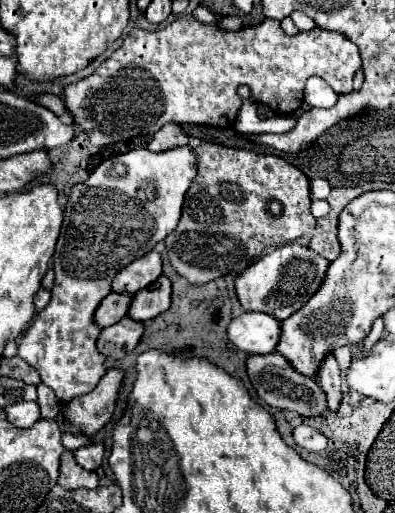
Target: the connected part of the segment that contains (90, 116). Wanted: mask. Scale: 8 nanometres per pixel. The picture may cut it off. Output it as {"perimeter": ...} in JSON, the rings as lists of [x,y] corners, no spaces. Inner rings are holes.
{"perimeter":[[[182,16],[180,20],[168,24],[164,30],[156,32],[132,28],[122,46],[102,62],[100,70],[64,86],[62,100],[74,118],[76,130],[84,132],[94,146],[108,146],[140,134],[152,136],[168,122],[208,124],[220,128],[232,126],[242,104],[242,98],[236,92],[240,84],[250,86],[254,102],[266,104],[276,114],[290,114],[300,106],[304,84],[310,76],[320,76],[338,94],[346,94],[352,92],[352,78],[358,68],[360,54],[356,44],[352,44],[346,36],[330,30],[314,28],[310,32],[288,36],[278,20],[264,20],[258,26],[228,32],[218,26],[204,26],[198,20],[192,22],[192,16]]]}

